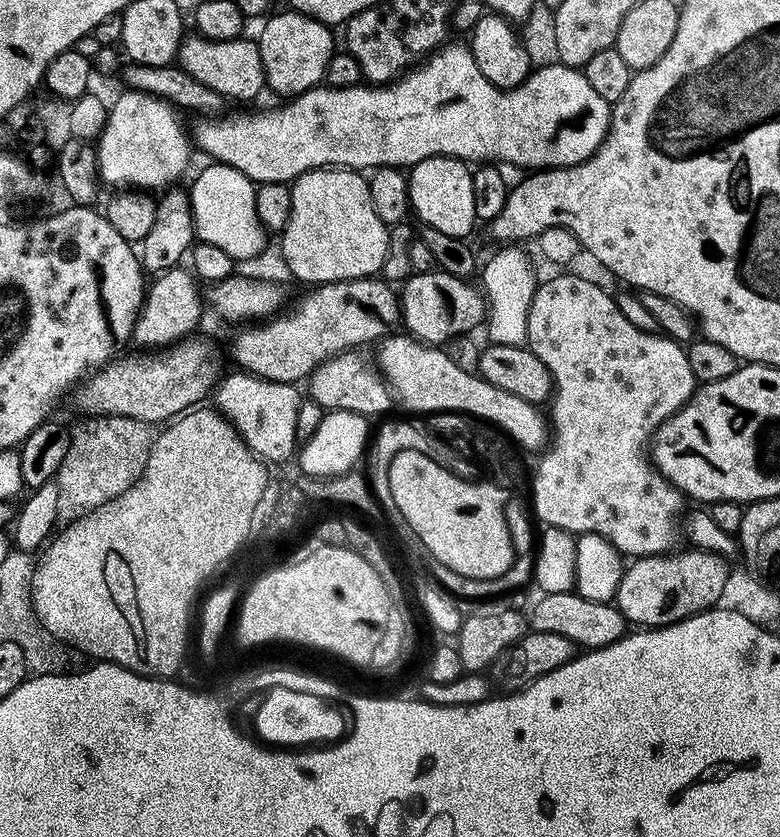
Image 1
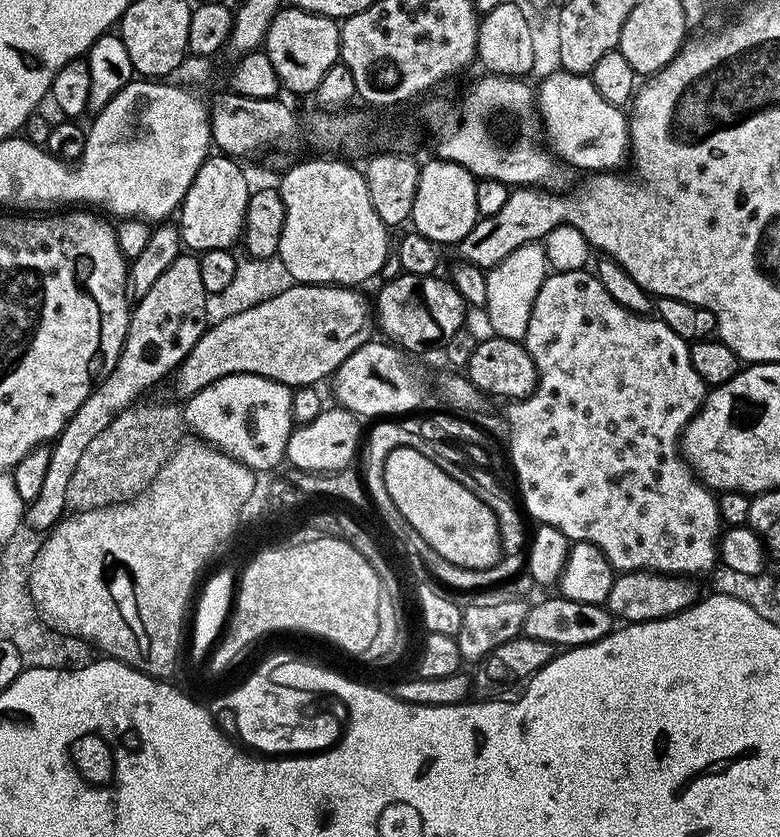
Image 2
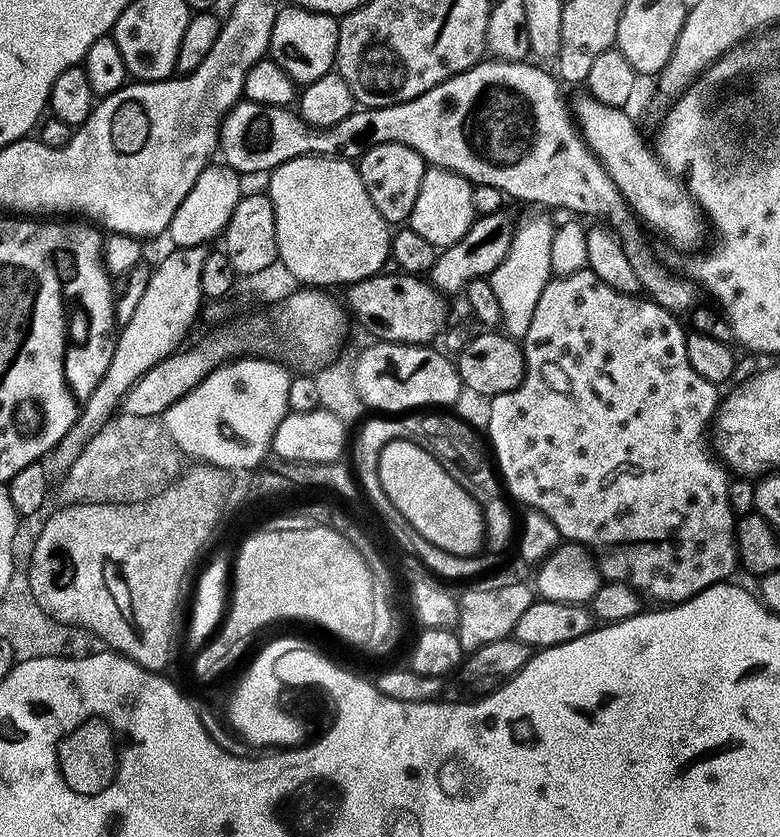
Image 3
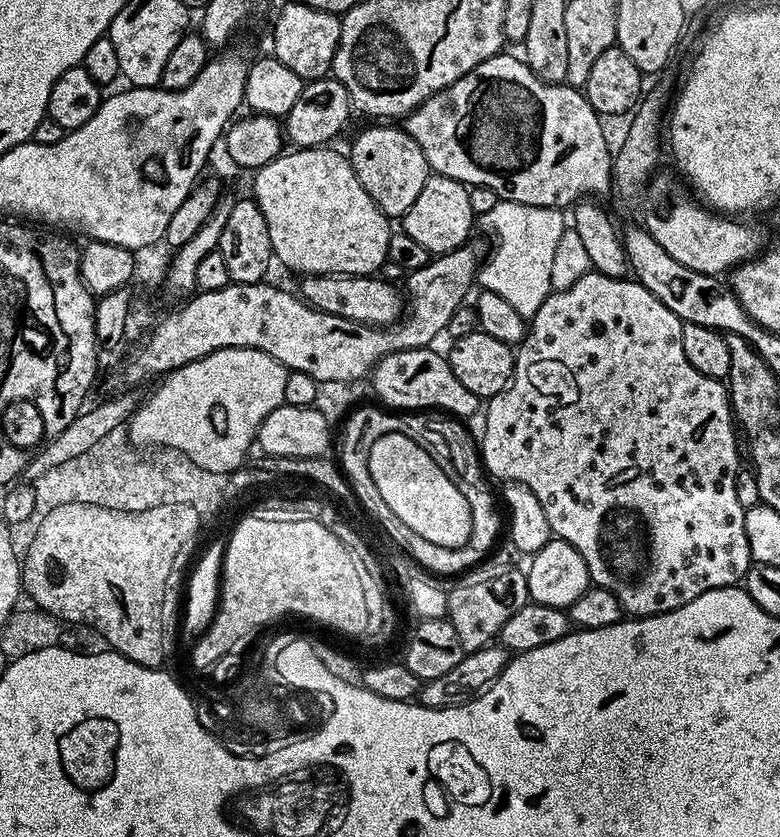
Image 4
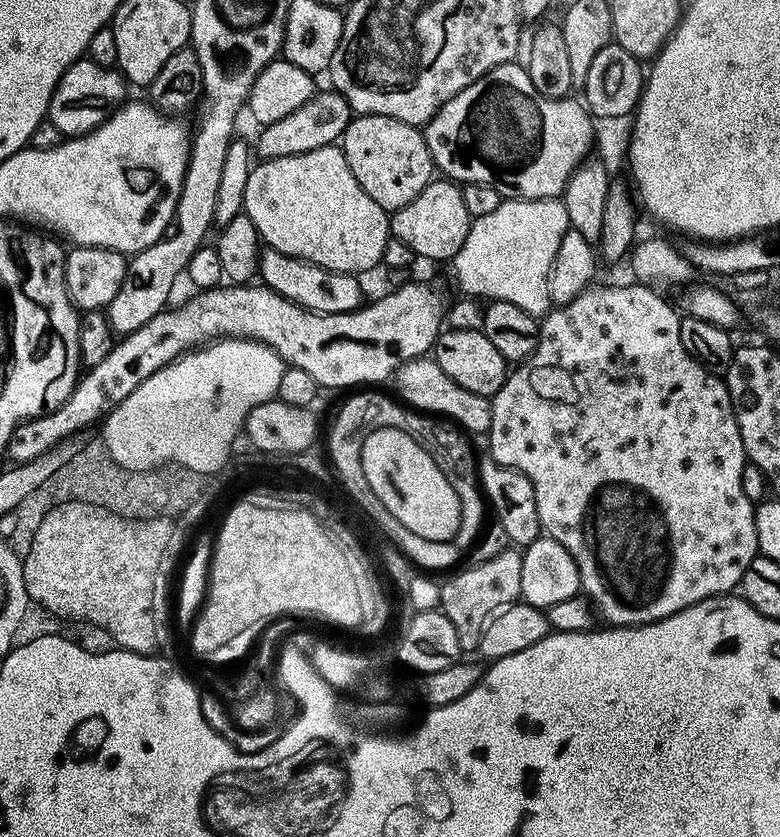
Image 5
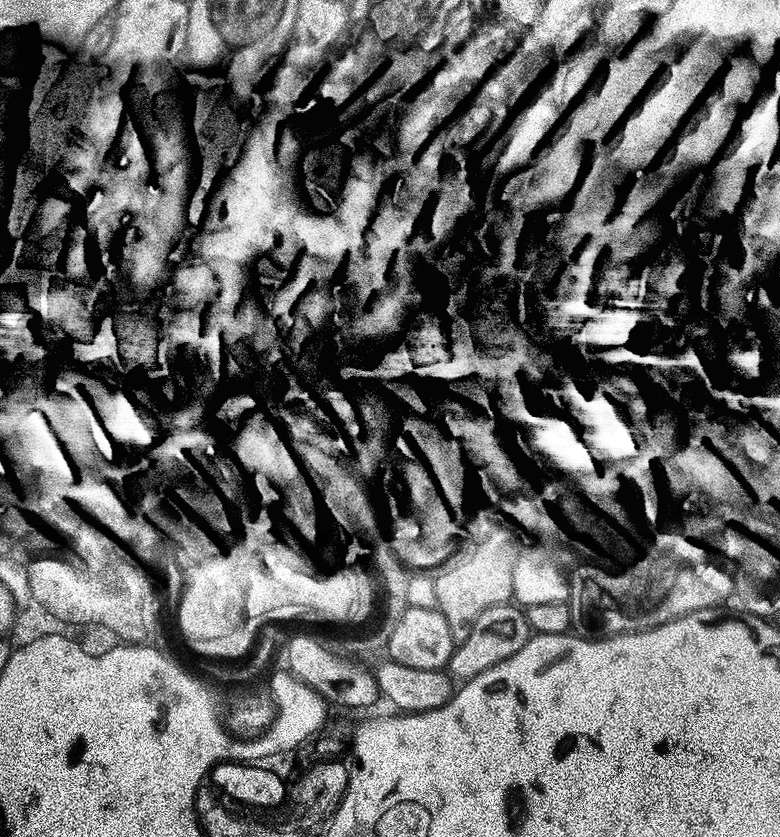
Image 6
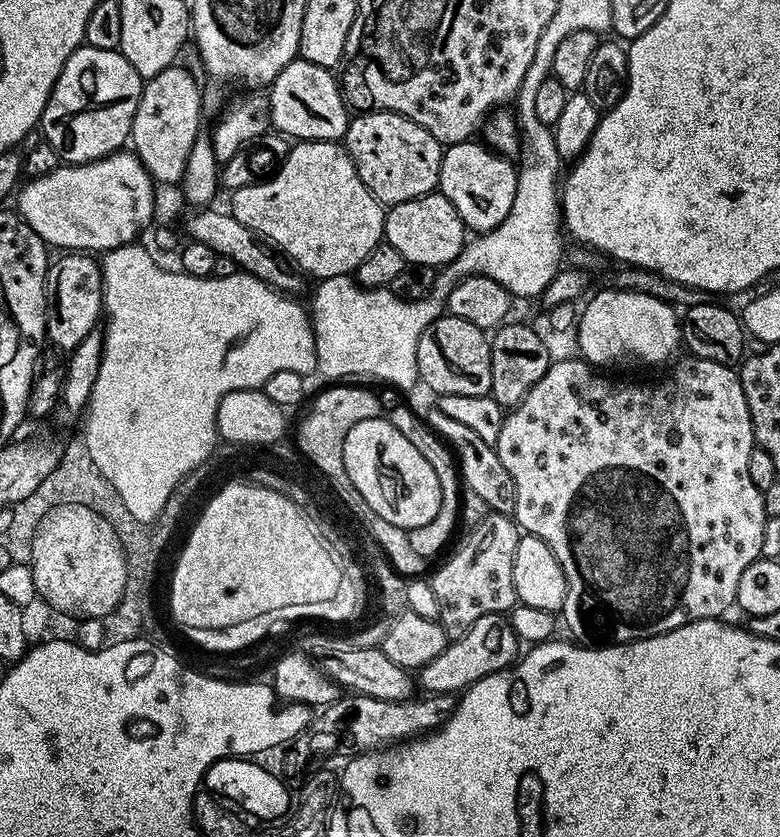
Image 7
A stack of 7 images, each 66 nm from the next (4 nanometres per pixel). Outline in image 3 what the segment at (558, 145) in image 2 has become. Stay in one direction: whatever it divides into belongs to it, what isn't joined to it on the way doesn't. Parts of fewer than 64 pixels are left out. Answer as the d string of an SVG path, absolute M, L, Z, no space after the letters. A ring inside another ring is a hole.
M589 94L582 96L581 100L574 104L574 119L580 135L588 144L588 149L602 162L602 166L608 171L613 182L620 187L620 192L632 207L632 211L647 227L649 224L654 231L661 232L666 239L682 248L692 248L700 243L704 236L704 224L706 228L706 217L695 198L688 193L687 183L676 173L671 172L649 145L648 148L644 145L635 122L627 116L624 108L611 108L598 102Z

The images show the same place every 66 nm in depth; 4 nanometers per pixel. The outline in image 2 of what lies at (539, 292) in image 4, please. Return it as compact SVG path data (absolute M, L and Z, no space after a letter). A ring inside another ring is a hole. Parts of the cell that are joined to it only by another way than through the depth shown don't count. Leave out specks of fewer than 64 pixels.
M540 242L518 246L506 259L498 262L486 272L486 302L483 311L488 312L488 324L491 331L502 338L523 341L530 326L530 310L542 282L550 275L548 255Z

